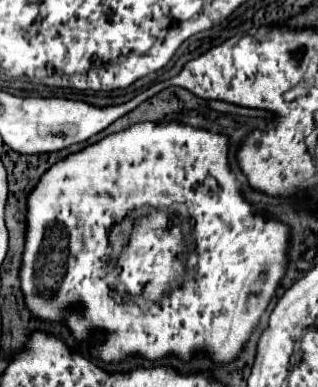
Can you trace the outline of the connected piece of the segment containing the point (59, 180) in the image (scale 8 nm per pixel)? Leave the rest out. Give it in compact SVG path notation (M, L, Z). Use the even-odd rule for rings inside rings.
M143 122L143 124L135 124L135 126L131 126L131 128L127 128L127 130L123 130L123 132L117 132L117 134L111 134L111 136L107 136L107 138L103 138L103 140L99 140L99 142L97 142L97 144L91 144L91 146L87 146L87 148L83 148L83 150L81 150L81 152L75 152L75 154L71 154L71 156L67 156L67 158L65 158L65 160L61 160L61 162L57 162L57 164L53 164L53 166L51 166L51 168L49 168L49 170L47 170L47 172L45 172L45 174L43 174L43 176L41 176L41 180L39 180L39 184L37 184L37 186L35 186L35 190L33 190L33 192L31 192L31 194L29 194L29 198L27 198L27 224L29 224L29 226L27 226L27 250L25 250L25 252L23 252L23 266L21 266L21 290L23 290L23 294L25 294L25 304L27 304L27 308L29 308L29 310L31 310L31 314L33 314L33 316L37 316L37 318L43 318L43 320L55 320L55 322L63 322L63 324L67 324L67 326L69 326L69 330L71 330L71 334L73 334L73 336L75 336L75 340L79 340L79 342L81 342L81 340L89 340L89 338L91 338L91 336L93 336L93 334L95 334L95 332L97 332L97 330L99 330L99 328L101 328L101 330L103 330L103 332L105 332L105 342L101 342L101 344L95 344L95 346L91 346L91 354L93 354L93 356L95 356L95 358L101 358L101 360L103 360L103 362L121 362L121 360L125 360L125 358L127 358L127 356L129 356L129 354L141 354L141 356L143 356L143 358L147 358L147 360L159 360L159 358L163 358L163 356L167 356L167 354L175 354L175 356L177 356L177 358L181 358L181 360L191 360L191 356L193 356L193 354L195 354L195 352L201 352L201 350L207 350L207 352L209 352L209 354L211 354L211 356L213 356L213 360L215 360L215 362L231 362L231 360L233 360L233 358L237 358L237 356L239 356L239 352L241 352L241 350L243 350L243 346L245 346L245 342L247 342L247 340L249 340L249 338L251 338L251 332L253 332L253 328L255 328L255 324L257 324L257 322L259 322L259 318L261 318L261 314L263 314L263 312L265 312L265 308L267 308L267 304L269 304L269 300L271 300L271 298L273 298L273 296L275 296L275 288L277 288L277 284L279 284L279 282L281 282L281 278L283 278L283 274L285 274L285 268L287 268L287 248L289 248L289 228L287 228L287 226L285 226L285 224L281 224L281 222L277 222L277 220L271 220L271 218L263 218L263 216L259 216L259 214L255 214L255 212L253 212L253 208L251 208L251 206L249 206L249 202L247 202L247 200L245 200L245 198L243 198L243 194L241 194L241 188L239 188L239 184L237 184L237 180L235 180L235 176L233 176L233 174L231 174L231 170L229 170L229 164L227 164L227 146L229 146L229 142L227 142L227 138L225 138L225 136L221 136L221 134L213 134L213 132L207 132L207 130L197 130L197 128L191 128L191 126L185 126L185 124L179 124L179 122L171 122L171 124L153 124L153 122ZM171 202L183 202L183 204L185 204L185 206L187 206L187 214L188 214L188 219L187 219L187 220L188 220L188 221L189 221L189 224L190 224L190 235L191 235L191 242L192 242L192 243L193 243L193 244L194 244L194 250L193 250L193 251L192 251L192 252L190 252L190 254L189 254L189 256L188 256L188 258L187 258L187 266L188 266L188 271L187 271L187 274L185 274L185 275L183 275L183 276L182 276L182 277L181 277L181 278L180 278L180 280L179 280L179 286L178 286L178 287L177 287L177 288L176 288L176 289L174 289L174 290L169 290L169 288L175 288L175 286L177 286L177 278L179 278L179 274L181 274L181 272L183 272L183 270L185 270L185 266L183 266L183 264L181 264L181 258L183 258L183 248L185 248L185 246L183 246L183 244L185 244L185 240L183 240L183 226L181 226L181 224L179 224L179 222L177 222L177 220L175 220L175 224L173 224L173 220L171 220L171 218L169 218L169 216L165 216L165 214L159 214L159 212L153 212L153 214L149 214L149 216L145 216L145 218L141 218L141 220L139 220L139 222L135 222L135 220L137 220L137 218L136 218L136 217L138 217L138 216L140 216L140 215L141 215L141 210L142 210L142 206L171 206ZM133 222L135 222L135 226L133 226L133 232L131 232L131 238L129 238L129 242L127 242L127 244L125 244L125 248L123 248L123 252L121 252L121 254L119 254L119 256L117 256L117 258L115 258L115 264L113 264L113 268L115 268L115 270L117 270L117 272L119 272L119 280L117 280L117 282L119 282L119 284L121 284L121 288L123 288L123 290L125 290L125 292L127 292L127 294L129 294L129 296L136 296L136 303L137 303L137 304L135 304L135 302L131 302L131 298L127 298L127 294L123 294L123 292L117 292L117 290L115 290L115 294L111 294L111 290L107 290L107 286L109 286L109 284L107 284L107 268L108 268L108 267L109 267L109 266L110 266L110 265L111 265L111 264L112 264L112 263L113 263L113 262L114 262L114 255L113 255L113 242L112 242L112 240L111 240L111 238L110 238L110 237L109 237L109 230L111 230L111 228L113 228L113 226L115 226L115 224L129 224L129 226L130 226L130 225L131 225L131 224L132 224L132 223L133 223ZM81 302L83 302L83 310L81 310L81 312L75 312L75 308L71 308L71 306L75 306L75 304L81 304Z

